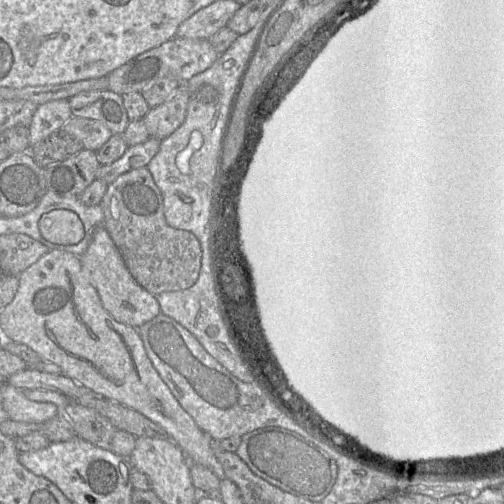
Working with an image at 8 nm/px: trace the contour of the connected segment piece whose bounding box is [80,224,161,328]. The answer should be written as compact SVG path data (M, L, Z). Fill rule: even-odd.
M104 224L95 229L86 252L80 258L103 307L117 322L138 328L161 313L156 297L132 277Z

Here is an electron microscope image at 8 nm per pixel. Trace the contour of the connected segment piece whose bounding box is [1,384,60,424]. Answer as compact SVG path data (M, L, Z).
M10 384L2 385L1 392L2 405L9 420L44 424L60 412L53 403L29 400L22 389Z

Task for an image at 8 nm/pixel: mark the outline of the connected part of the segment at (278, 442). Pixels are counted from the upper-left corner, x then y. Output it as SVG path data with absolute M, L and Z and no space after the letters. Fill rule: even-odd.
M292 422L285 426L269 426L256 429L241 437L240 445L235 454L258 477L279 489L314 502L321 502L330 492L337 478L337 465L328 453L328 445Z

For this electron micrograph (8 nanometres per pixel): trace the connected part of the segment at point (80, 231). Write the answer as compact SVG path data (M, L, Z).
M56 209L42 215L39 220L40 234L57 245L73 245L84 237L84 225L79 216L66 209Z

